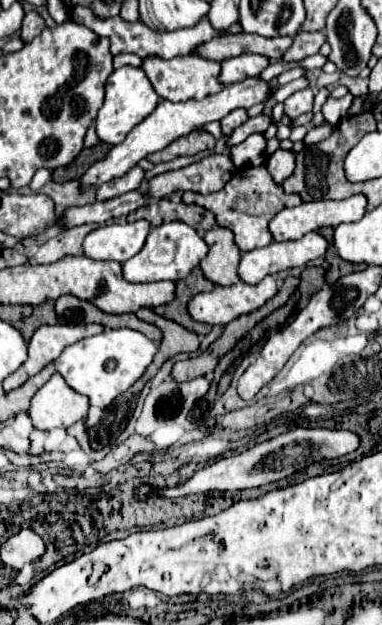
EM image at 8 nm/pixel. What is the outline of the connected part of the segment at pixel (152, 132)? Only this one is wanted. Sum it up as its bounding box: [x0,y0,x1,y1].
[79,78,271,190]

